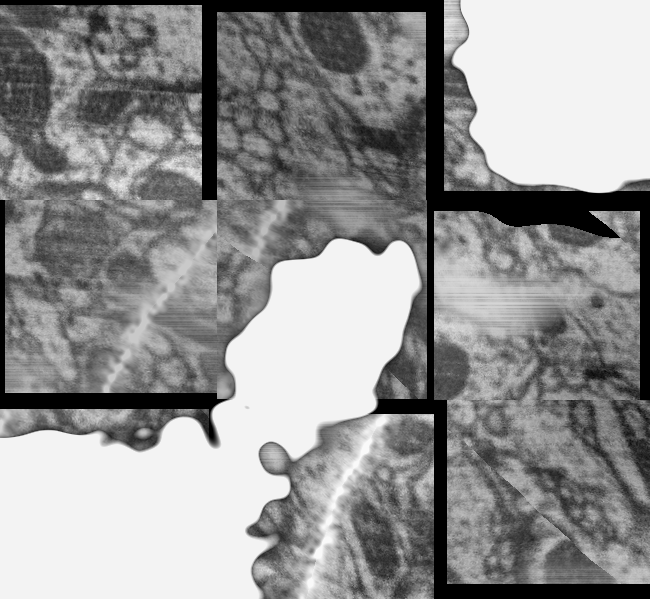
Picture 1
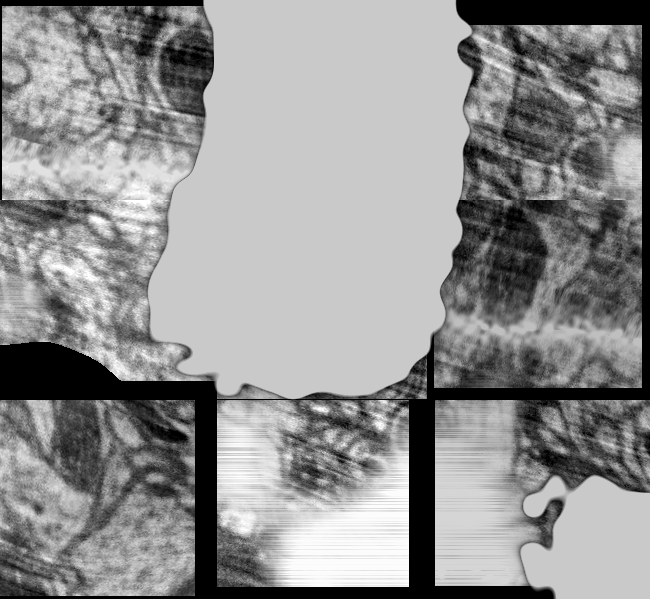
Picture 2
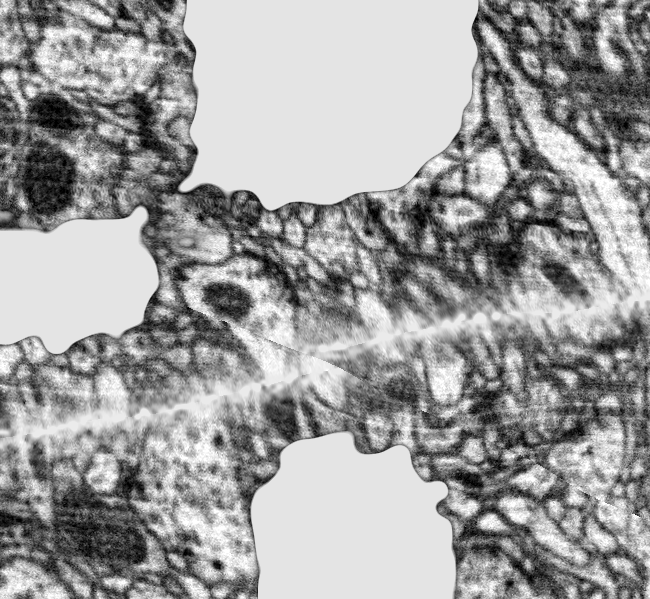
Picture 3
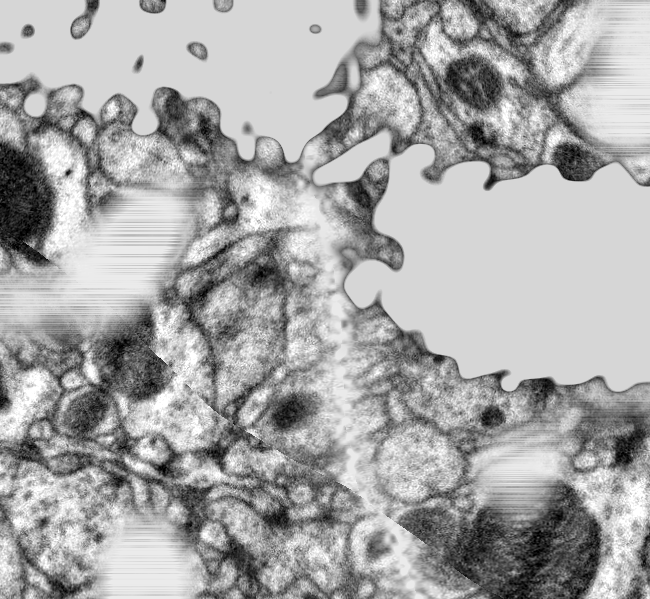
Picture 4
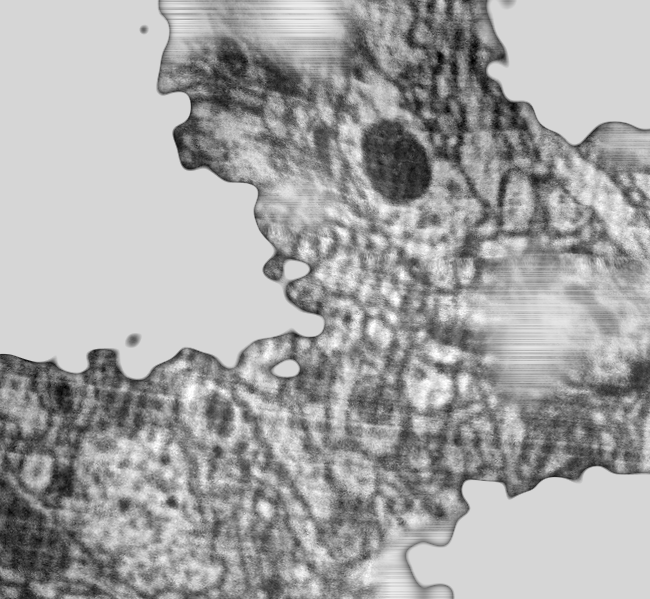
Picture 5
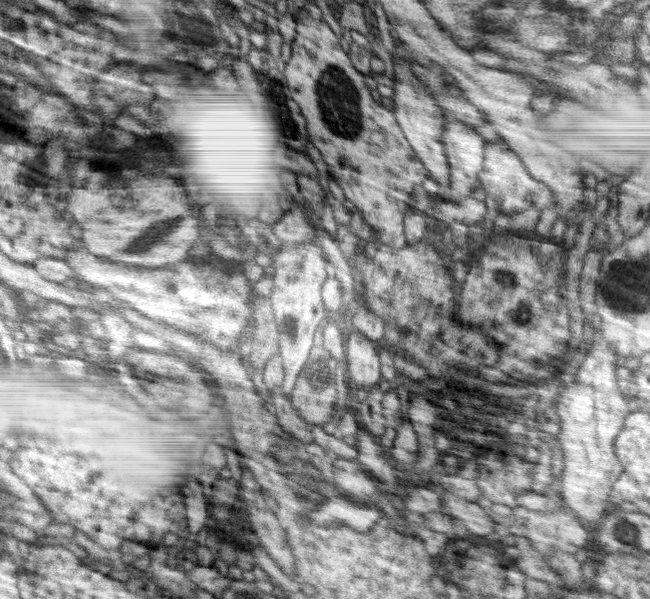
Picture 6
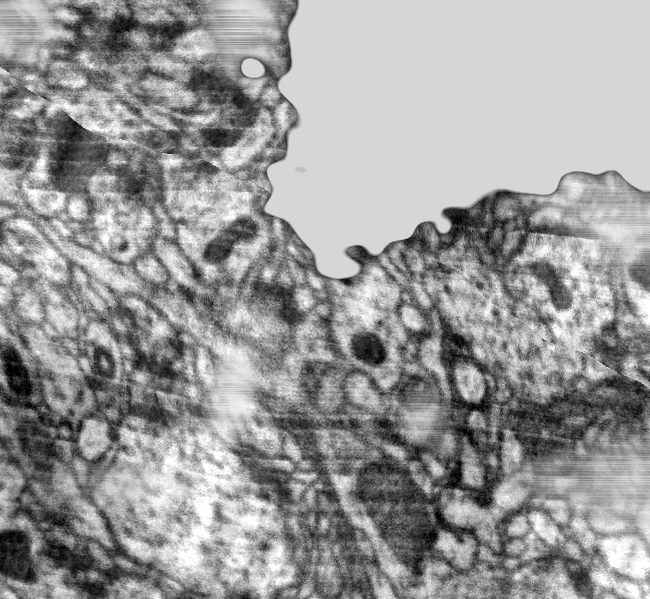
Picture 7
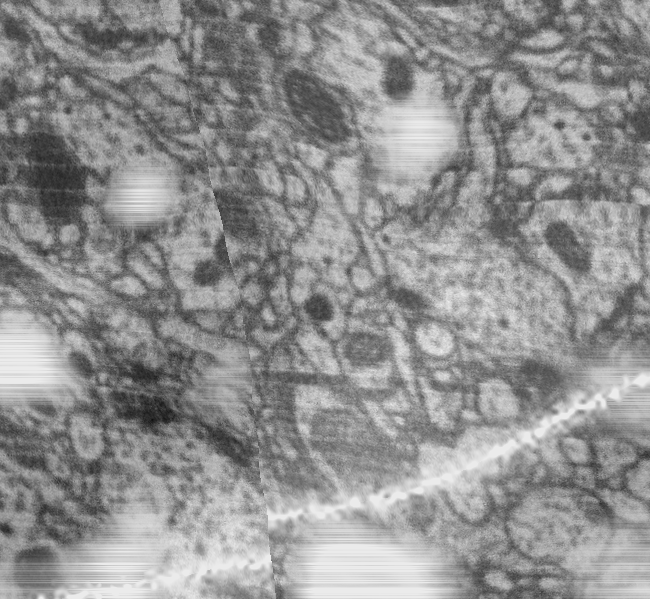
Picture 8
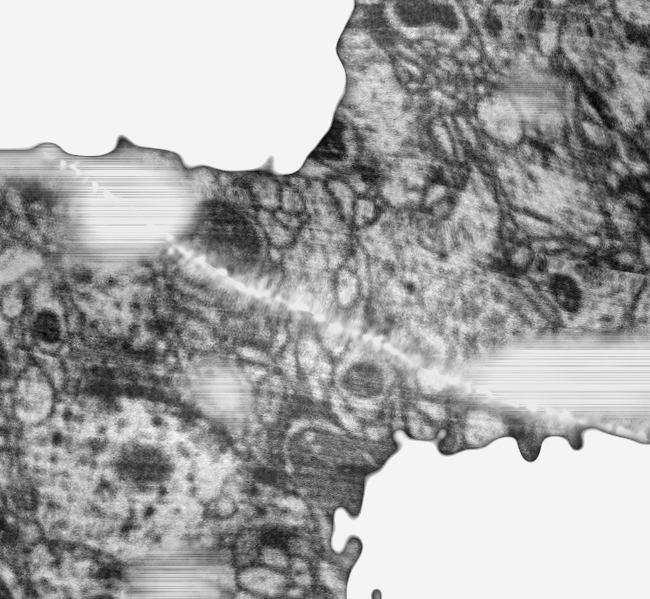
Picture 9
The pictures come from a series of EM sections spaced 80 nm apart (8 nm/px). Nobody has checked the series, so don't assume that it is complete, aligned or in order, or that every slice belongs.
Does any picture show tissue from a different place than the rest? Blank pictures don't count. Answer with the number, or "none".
4

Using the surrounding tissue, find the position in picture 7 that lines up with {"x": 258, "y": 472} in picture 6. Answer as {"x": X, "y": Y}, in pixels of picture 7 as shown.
{"x": 356, "y": 516}

